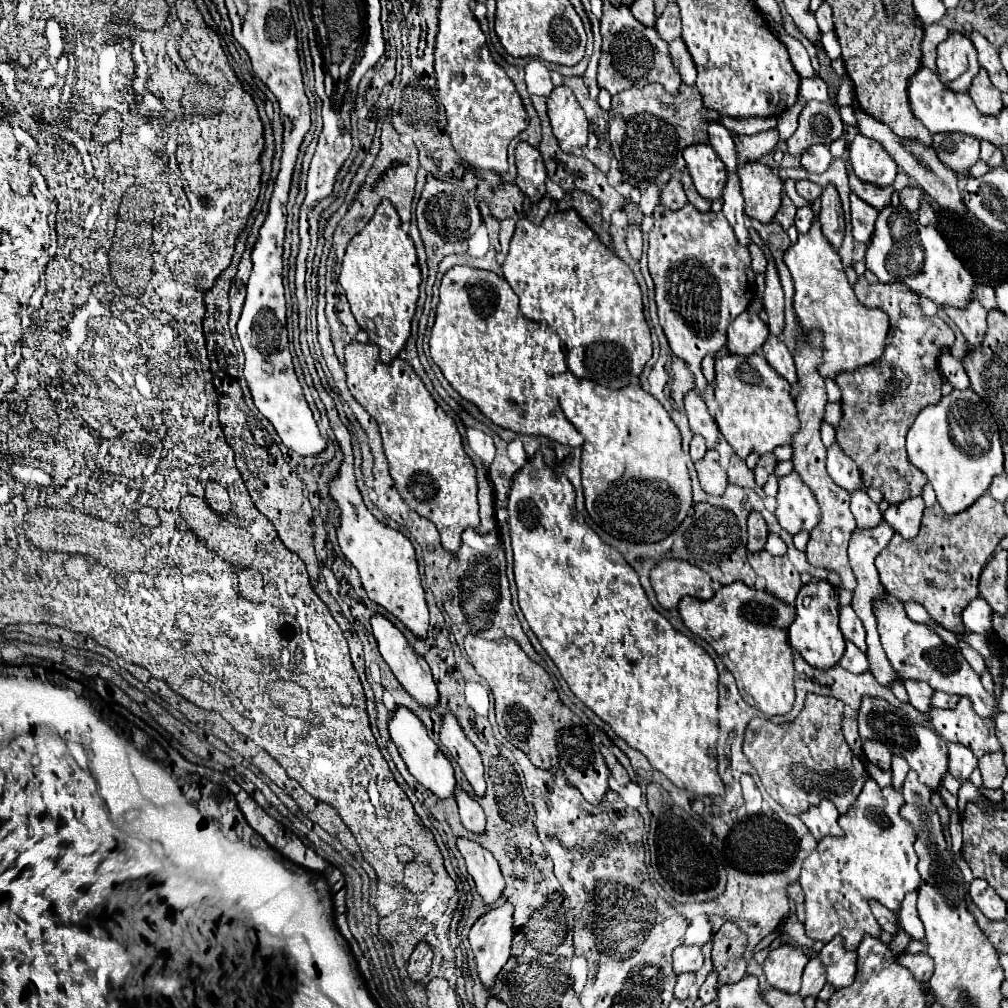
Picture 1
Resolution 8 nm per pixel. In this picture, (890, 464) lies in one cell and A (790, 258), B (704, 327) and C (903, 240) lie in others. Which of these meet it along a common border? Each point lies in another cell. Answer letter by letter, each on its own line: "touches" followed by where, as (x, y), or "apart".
A: touches (870, 307)
B: apart
C: touches (902, 284)

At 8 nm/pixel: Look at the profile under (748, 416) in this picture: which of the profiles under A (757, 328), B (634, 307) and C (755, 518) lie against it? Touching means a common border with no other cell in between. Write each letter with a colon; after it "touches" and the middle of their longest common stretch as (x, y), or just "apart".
A: touches (742, 355)
B: apart
C: apart

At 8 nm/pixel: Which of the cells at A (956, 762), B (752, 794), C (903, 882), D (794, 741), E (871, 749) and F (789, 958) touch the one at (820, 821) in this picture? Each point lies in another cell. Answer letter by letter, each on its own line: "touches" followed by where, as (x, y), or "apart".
A: apart
B: apart
C: touches (834, 835)
D: touches (819, 802)
E: apart
F: apart

